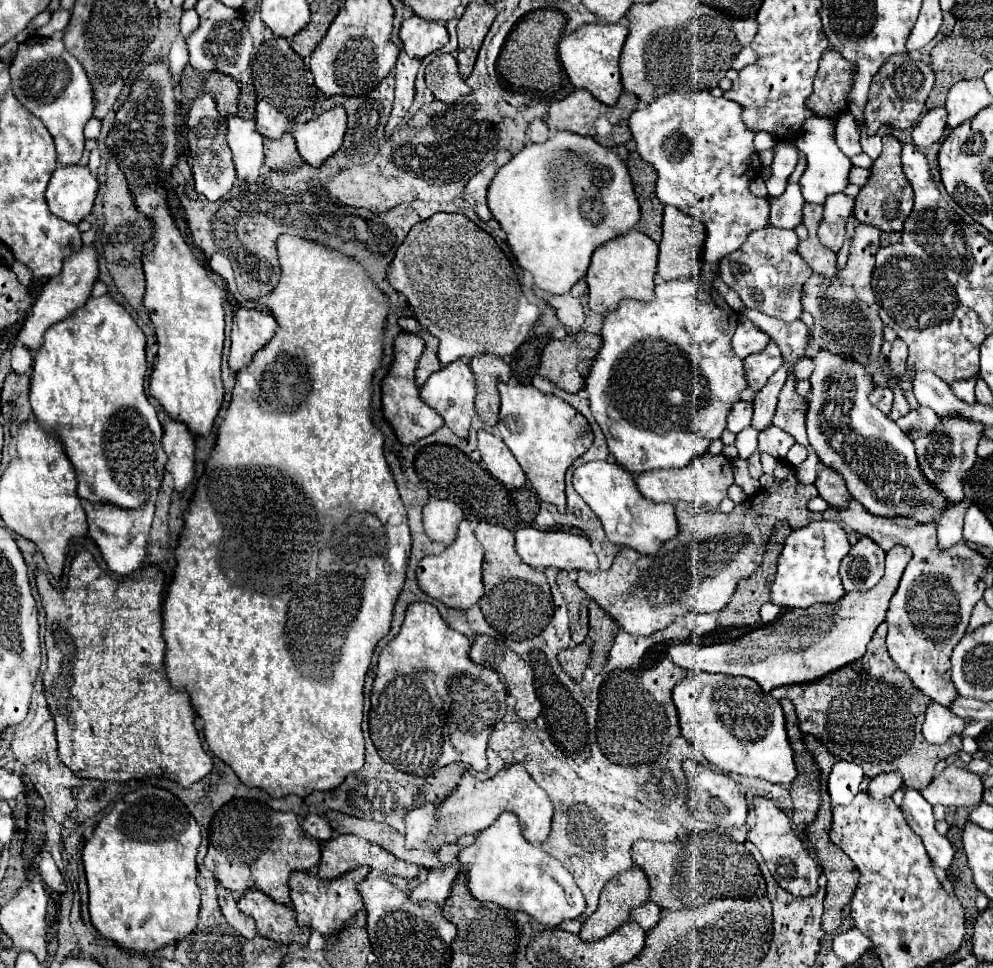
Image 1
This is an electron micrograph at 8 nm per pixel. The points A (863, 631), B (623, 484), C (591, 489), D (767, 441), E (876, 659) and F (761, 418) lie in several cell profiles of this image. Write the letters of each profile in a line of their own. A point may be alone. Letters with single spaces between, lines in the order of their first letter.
A
B C
D
E
F

